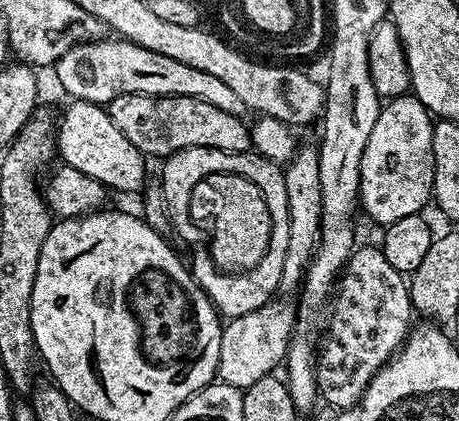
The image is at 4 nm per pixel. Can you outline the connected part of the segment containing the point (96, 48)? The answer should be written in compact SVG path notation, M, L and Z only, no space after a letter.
M104 37L91 43L79 43L54 63L54 71L72 100L106 105L122 95L188 95L230 115L242 116L245 111L241 97L237 97L225 81L213 77L213 73L193 69L193 65L185 65L185 61L173 61L173 57L165 57L165 53L145 49L122 37Z

